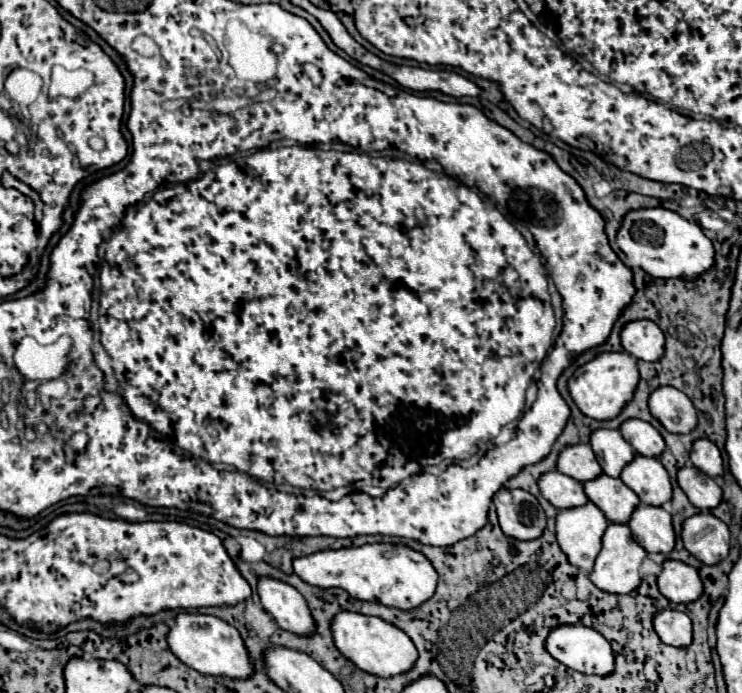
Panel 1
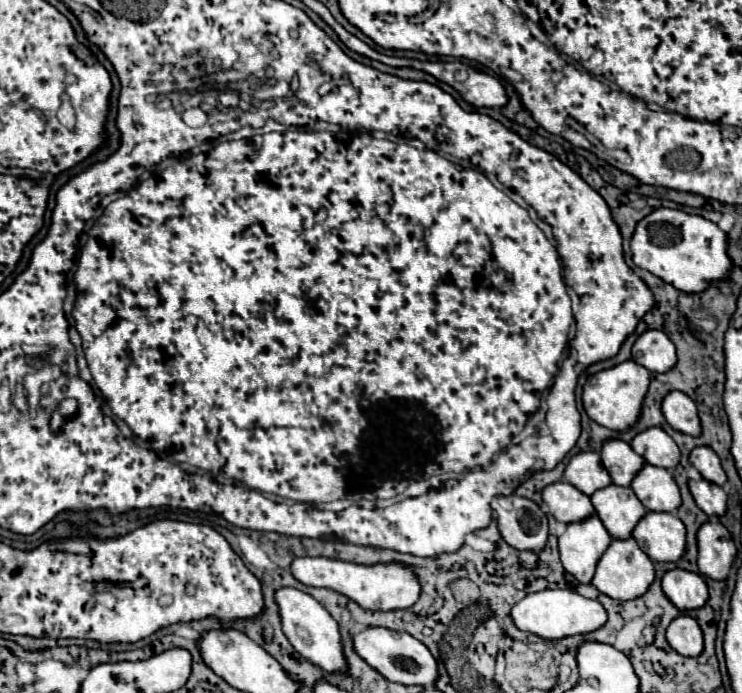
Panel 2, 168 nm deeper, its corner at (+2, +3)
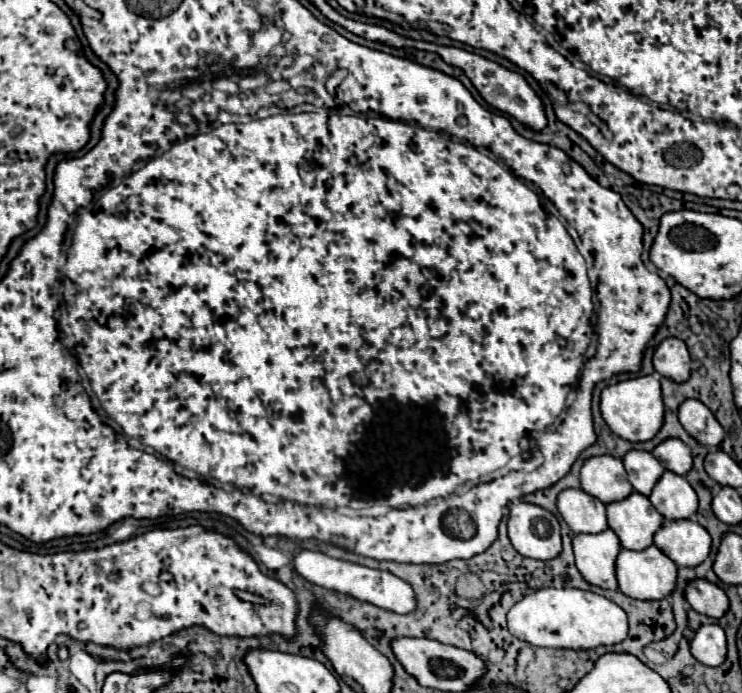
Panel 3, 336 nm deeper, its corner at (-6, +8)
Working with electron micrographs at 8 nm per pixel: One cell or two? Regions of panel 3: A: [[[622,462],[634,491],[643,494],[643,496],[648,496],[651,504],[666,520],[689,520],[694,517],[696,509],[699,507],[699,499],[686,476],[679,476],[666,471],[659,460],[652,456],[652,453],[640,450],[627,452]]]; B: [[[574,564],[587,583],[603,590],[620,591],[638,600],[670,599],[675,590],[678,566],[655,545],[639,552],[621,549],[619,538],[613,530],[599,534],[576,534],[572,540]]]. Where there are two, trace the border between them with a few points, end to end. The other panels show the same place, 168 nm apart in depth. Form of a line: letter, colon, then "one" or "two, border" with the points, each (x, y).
A: two, border (666, 471), (652, 487), (648, 497)
B: two, border (622, 549), (616, 556), (615, 561), (615, 576), (618, 590)

